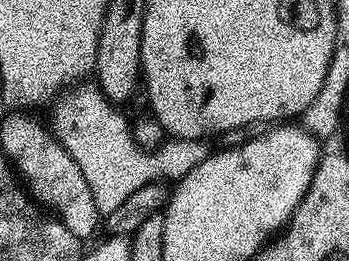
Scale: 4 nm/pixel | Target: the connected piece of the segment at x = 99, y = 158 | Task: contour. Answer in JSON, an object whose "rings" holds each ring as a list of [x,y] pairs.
{"rings":[[[86,81],[81,85],[75,85],[65,93],[59,94],[53,100],[54,125],[52,132],[55,138],[62,143],[64,149],[72,155],[76,164],[80,167],[88,186],[92,189],[92,198],[96,201],[96,209],[102,217],[112,213],[112,209],[120,209],[124,200],[132,197],[136,189],[144,189],[149,183],[162,183],[171,179],[177,181],[185,177],[189,171],[196,169],[200,161],[204,161],[212,154],[211,144],[205,139],[176,139],[167,138],[155,151],[145,151],[134,139],[132,123],[129,118],[121,115],[119,108],[106,98],[106,94],[93,82]]]}

